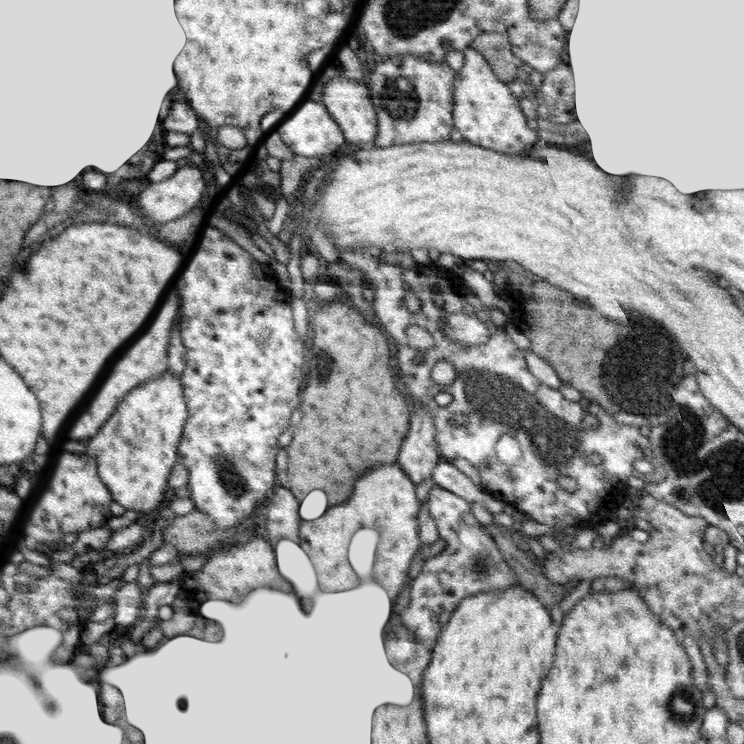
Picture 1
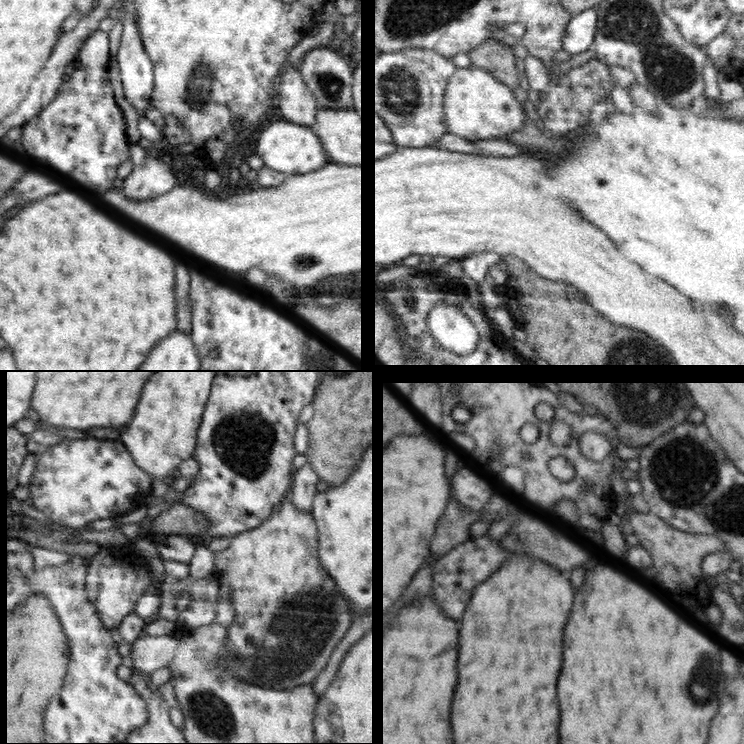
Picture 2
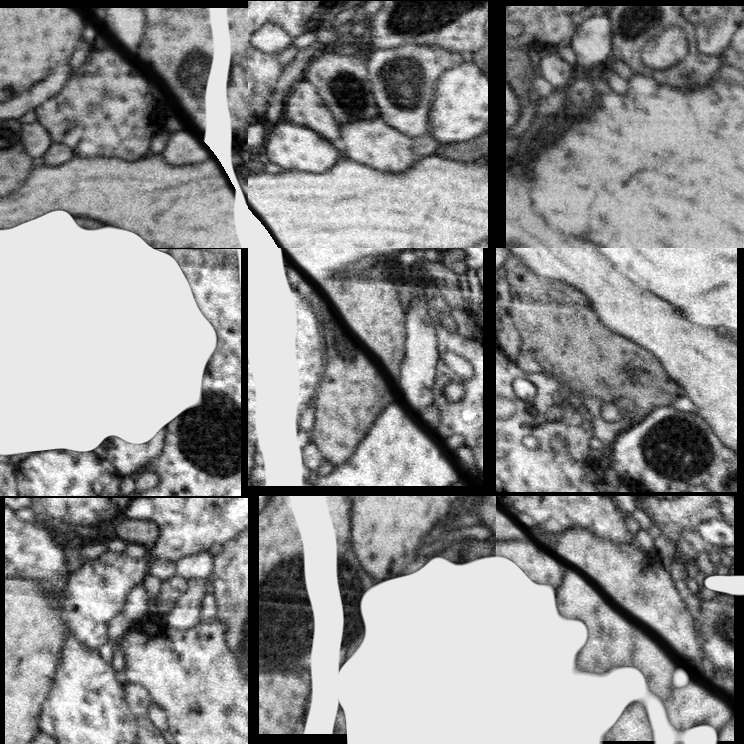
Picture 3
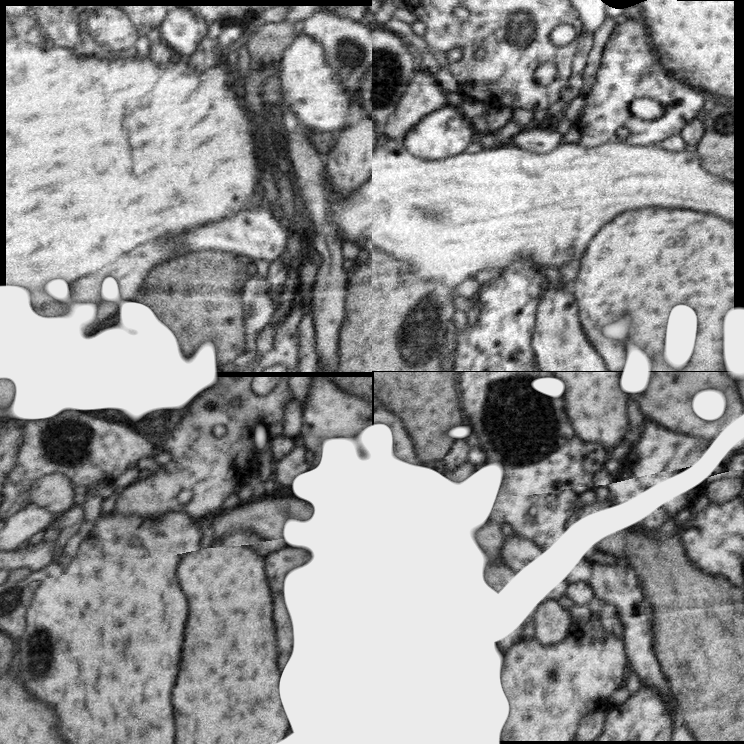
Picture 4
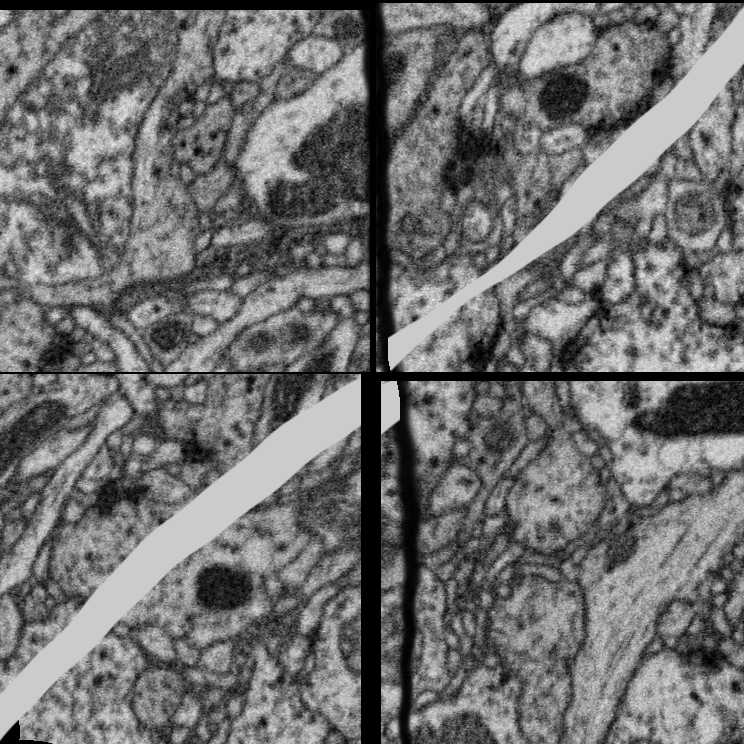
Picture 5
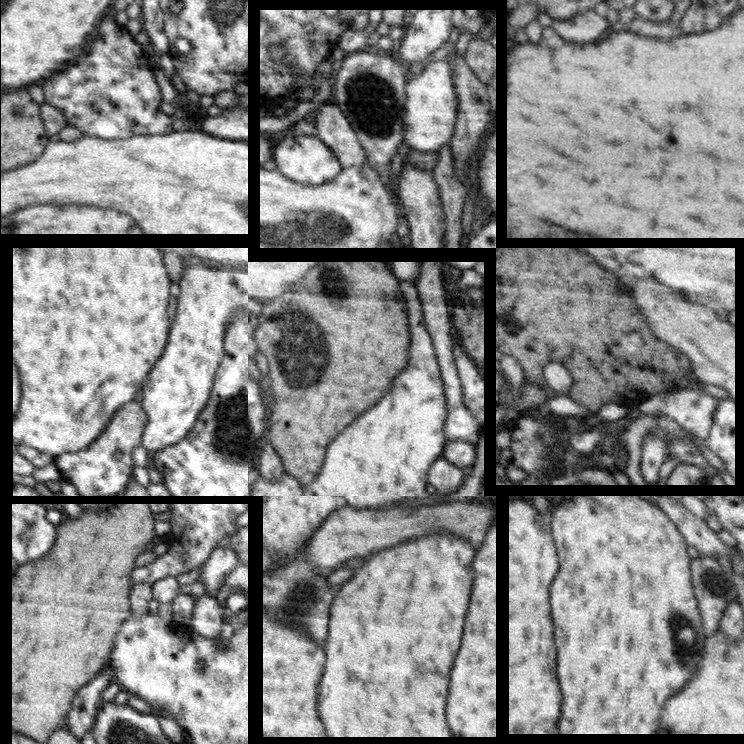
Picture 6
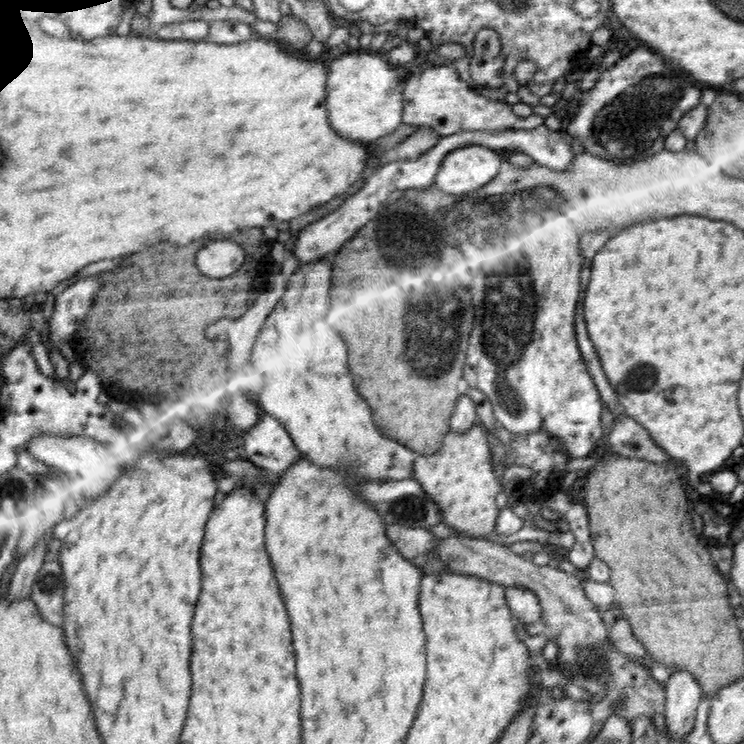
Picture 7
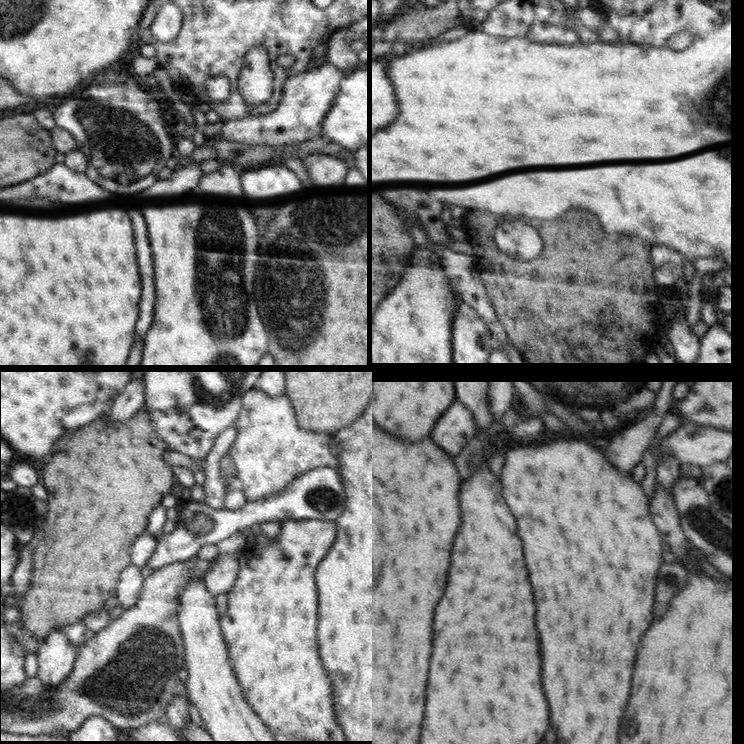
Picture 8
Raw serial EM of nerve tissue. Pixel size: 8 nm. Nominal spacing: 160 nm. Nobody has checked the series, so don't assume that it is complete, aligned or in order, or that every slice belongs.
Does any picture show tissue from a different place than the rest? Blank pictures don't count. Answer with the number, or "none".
5

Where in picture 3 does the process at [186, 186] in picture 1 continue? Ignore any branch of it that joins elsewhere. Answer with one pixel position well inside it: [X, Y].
[182, 148]

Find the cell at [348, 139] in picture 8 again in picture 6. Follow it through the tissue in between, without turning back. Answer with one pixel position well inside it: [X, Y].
[432, 106]

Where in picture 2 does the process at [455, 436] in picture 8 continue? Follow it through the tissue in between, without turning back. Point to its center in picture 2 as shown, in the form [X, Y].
[474, 491]

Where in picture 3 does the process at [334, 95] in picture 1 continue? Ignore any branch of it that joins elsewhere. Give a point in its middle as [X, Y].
[372, 143]

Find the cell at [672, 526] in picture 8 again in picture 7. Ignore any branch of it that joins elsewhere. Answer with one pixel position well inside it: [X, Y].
[20, 587]

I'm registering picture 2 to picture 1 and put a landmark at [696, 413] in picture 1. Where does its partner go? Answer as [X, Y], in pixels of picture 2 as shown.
[704, 450]

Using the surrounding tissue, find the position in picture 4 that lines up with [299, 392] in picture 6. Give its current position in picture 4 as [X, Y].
[427, 366]

